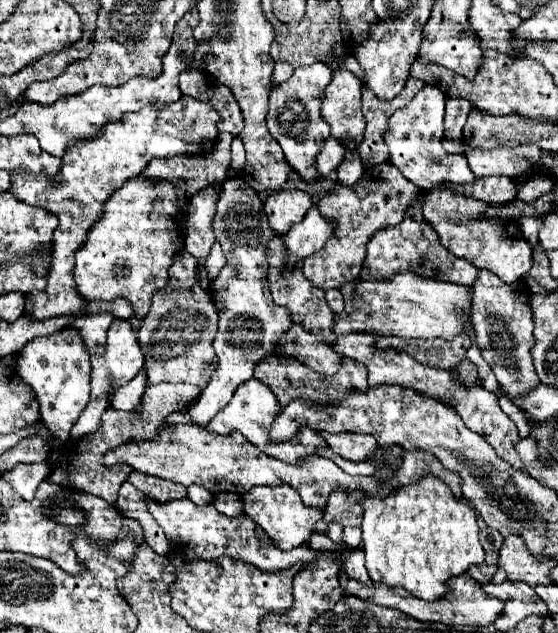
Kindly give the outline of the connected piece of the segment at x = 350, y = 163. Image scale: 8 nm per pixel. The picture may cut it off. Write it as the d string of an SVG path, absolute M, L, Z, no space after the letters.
M349 150L341 162L341 166L337 168L337 176L339 176L339 182L341 184L347 184L347 186L354 186L359 182L363 174L363 164L361 164L361 158L359 158L359 152L357 150Z

